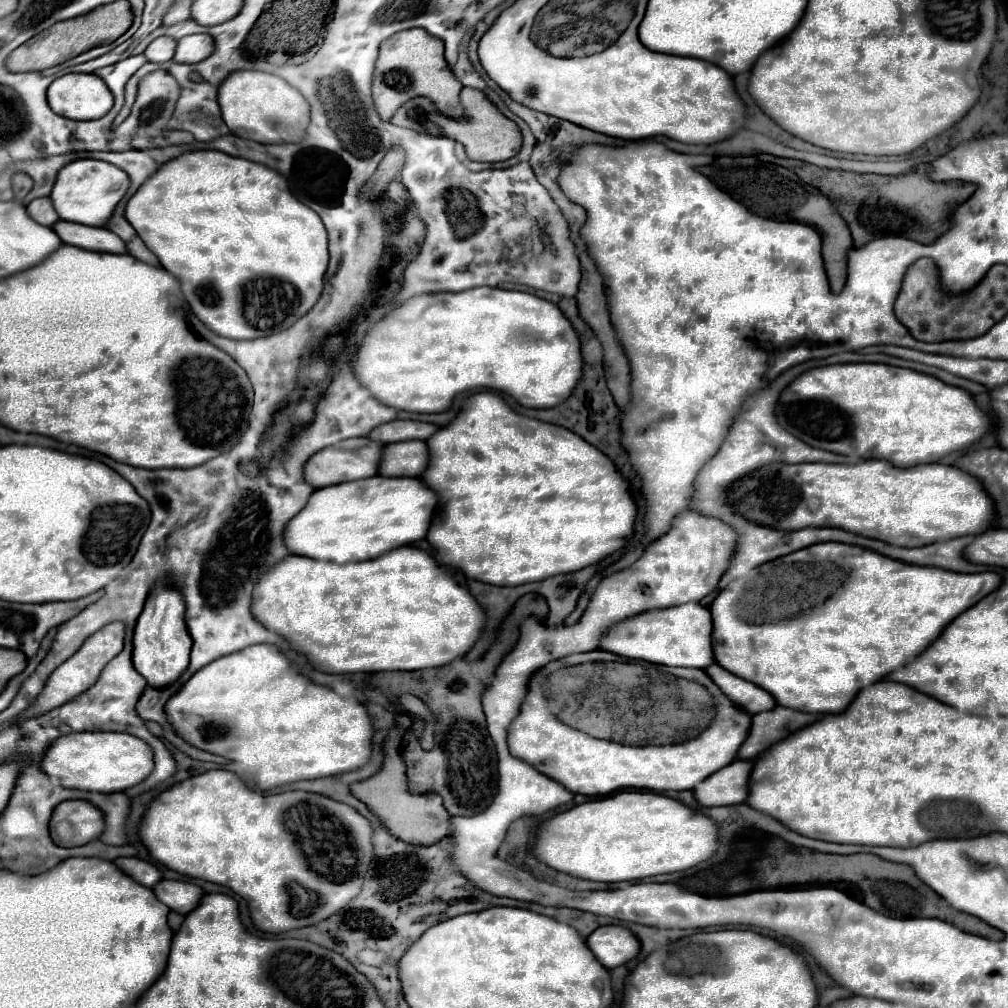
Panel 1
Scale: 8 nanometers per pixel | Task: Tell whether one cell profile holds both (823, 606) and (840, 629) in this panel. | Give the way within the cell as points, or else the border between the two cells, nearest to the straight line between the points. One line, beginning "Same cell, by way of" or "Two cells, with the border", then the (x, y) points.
Same cell, by way of (828, 618)

